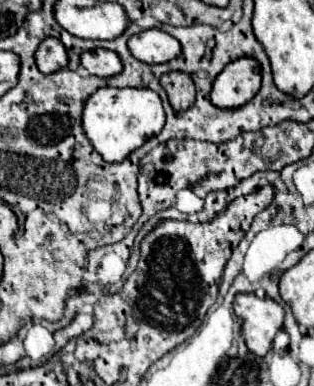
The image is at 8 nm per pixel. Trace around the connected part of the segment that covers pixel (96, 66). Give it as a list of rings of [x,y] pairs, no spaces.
[[[95,49],[81,55],[81,65],[97,77],[115,77],[123,71],[123,63],[115,51]]]

